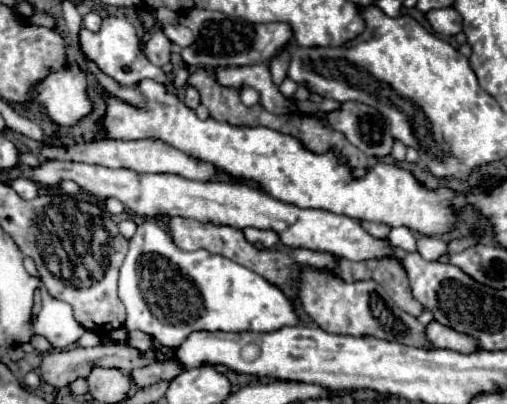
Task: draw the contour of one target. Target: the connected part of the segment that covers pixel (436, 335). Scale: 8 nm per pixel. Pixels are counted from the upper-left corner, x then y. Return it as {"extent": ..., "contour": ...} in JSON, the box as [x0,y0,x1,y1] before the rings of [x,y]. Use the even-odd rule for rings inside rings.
{"extent":[427,322,481,354],"contour":[[[431,322],[427,326],[427,336],[437,348],[449,348],[449,350],[455,350],[461,354],[473,354],[473,352],[481,350],[479,342],[473,336],[461,334],[449,326],[439,324],[439,322]]]}

